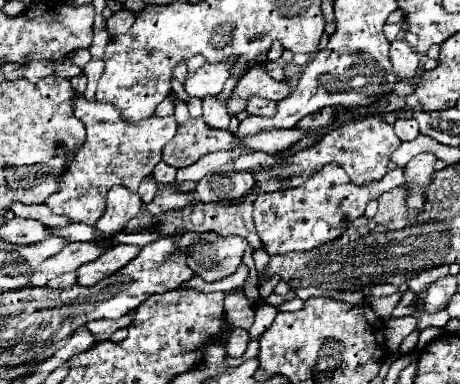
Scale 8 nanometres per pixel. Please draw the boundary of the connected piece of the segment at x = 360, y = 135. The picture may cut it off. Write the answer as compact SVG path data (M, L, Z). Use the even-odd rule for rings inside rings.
M377 116L371 120L355 120L355 122L347 122L339 126L335 132L329 132L319 144L313 144L311 148L305 148L303 152L291 156L291 160L279 160L263 152L253 152L253 154L237 158L233 166L235 170L249 170L259 182L261 192L273 192L279 188L295 188L303 184L311 174L319 172L323 164L331 164L331 162L341 166L349 174L353 184L363 186L363 184L381 180L387 174L389 156L393 154L393 150L397 150L399 144L401 140L395 136L393 126Z

